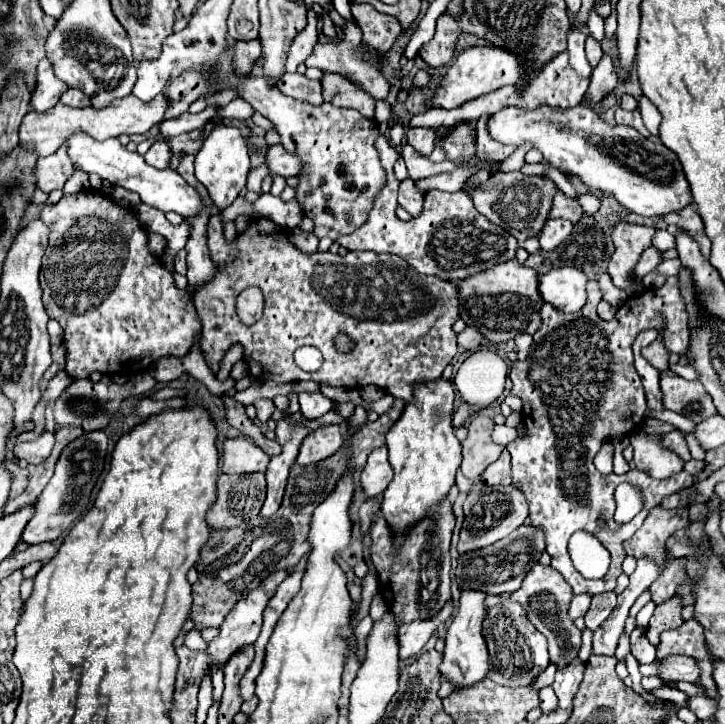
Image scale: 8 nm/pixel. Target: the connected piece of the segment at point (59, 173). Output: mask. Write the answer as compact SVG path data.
M63 145L49 157L39 157L33 175L37 177L37 187L45 193L51 193L53 189L63 189L65 181L73 175L75 165L71 165L71 159L67 157L67 147Z

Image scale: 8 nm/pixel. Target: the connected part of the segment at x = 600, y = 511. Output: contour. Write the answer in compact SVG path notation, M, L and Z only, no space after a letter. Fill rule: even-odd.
M669 277L665 281L665 285L661 285L661 287L647 287L641 293L631 295L619 307L613 321L599 319L599 315L595 313L595 299L593 297L595 297L595 293L589 293L585 309L581 309L573 315L565 315L563 311L555 309L549 303L543 305L543 309L541 309L543 325L533 335L533 345L531 345L527 361L515 361L511 365L511 371L509 371L509 377L513 381L511 395L515 395L523 401L521 413L523 413L523 423L525 423L529 433L523 439L511 441L507 445L507 451L511 453L513 483L525 491L525 497L529 501L531 523L545 533L545 545L547 545L547 553L551 555L551 567L555 567L565 577L565 581L573 587L575 593L597 595L597 593L613 591L617 577L623 573L621 563L625 559L625 551L623 551L621 543L633 537L633 533L643 525L649 510L661 503L661 499L692 486L693 476L681 471L671 479L663 481L653 479L638 469L629 470L623 475L611 473L604 476L593 465L593 459L605 441L631 435L643 427L647 403L641 379L635 370L635 365L633 365L633 353L631 353L631 345L633 345L637 335L645 329L657 329L663 333L663 345L669 353L681 355L687 349L687 311L685 311L681 293L679 293L677 277ZM629 481L638 482L643 491L645 505L635 516L635 519L631 519L629 523L613 523L615 521L613 519L613 513L615 513L613 491L619 483ZM599 515L605 515L605 519L607 519L605 529L597 525ZM611 527L617 531L615 537L609 533ZM577 529L587 529L589 533L593 533L611 553L611 567L609 567L607 575L599 581L589 583L589 579L583 579L583 575L579 571L575 571L573 563L569 561L567 541L569 541L571 533Z

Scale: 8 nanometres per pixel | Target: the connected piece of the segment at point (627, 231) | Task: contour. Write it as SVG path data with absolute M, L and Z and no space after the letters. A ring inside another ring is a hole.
M619 223L613 229L613 245L615 253L609 261L609 275L619 289L631 287L633 267L639 261L641 253L651 247L651 237L655 229L645 225Z

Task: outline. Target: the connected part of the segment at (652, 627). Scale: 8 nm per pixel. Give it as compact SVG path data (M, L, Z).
M673 595L669 601L661 603L651 621L649 621L649 627L647 627L647 639L653 647L659 645L659 635L663 631L671 631L671 629L677 629L679 625L683 625L683 617L681 617L681 611L683 611L683 597L681 595Z

